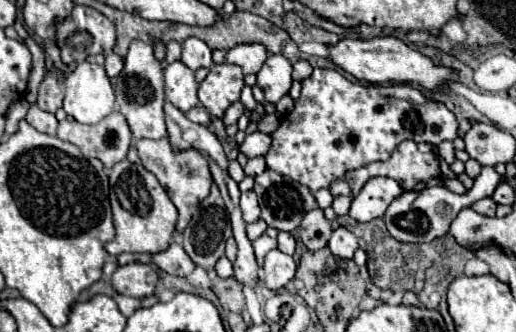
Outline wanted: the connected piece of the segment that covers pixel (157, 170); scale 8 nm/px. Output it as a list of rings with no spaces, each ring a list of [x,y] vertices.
[[[141,139],[135,143],[137,151],[139,151],[139,159],[143,163],[143,167],[147,171],[151,171],[161,187],[165,187],[169,199],[175,203],[177,211],[179,211],[179,221],[177,221],[177,233],[181,233],[187,223],[191,221],[193,213],[197,211],[199,203],[209,195],[211,189],[211,171],[209,171],[209,163],[207,159],[197,151],[197,149],[187,149],[187,151],[175,151],[171,141],[165,139]]]

